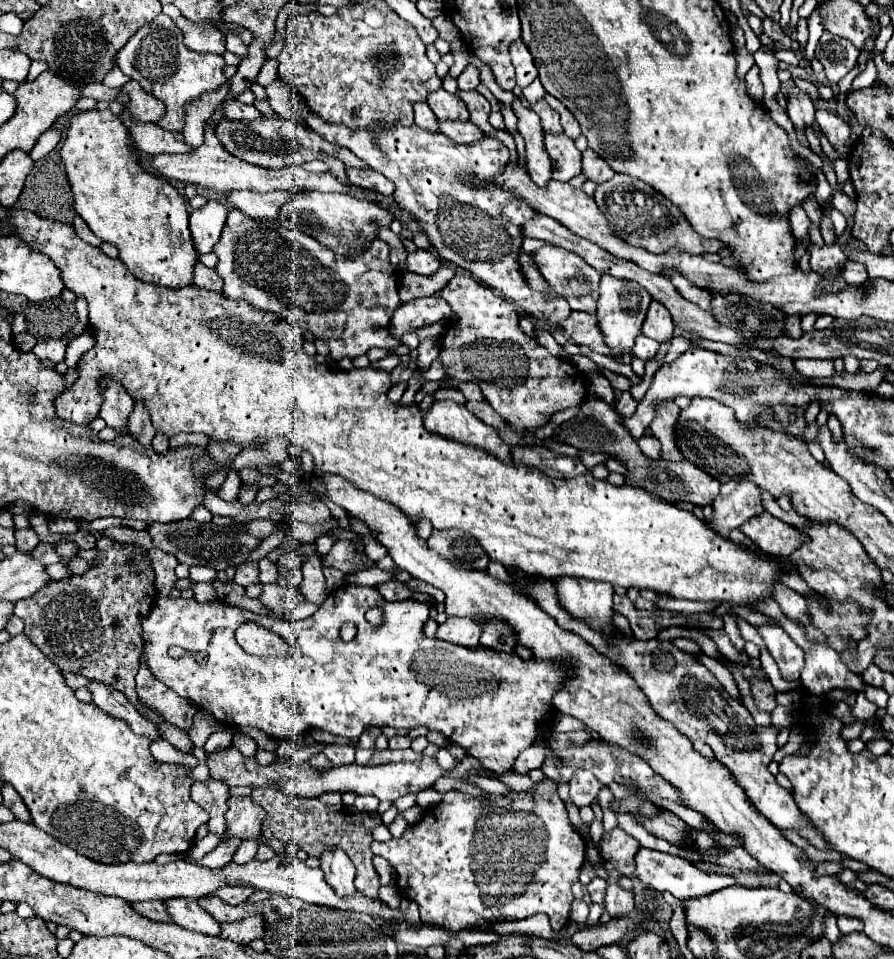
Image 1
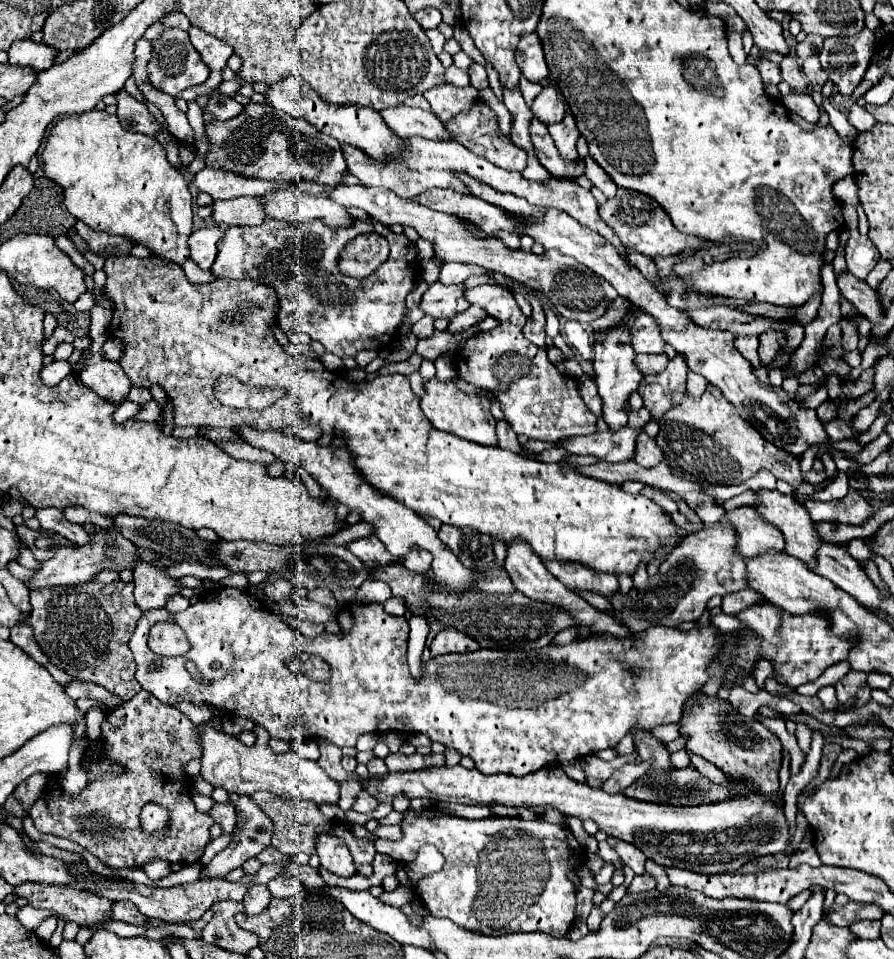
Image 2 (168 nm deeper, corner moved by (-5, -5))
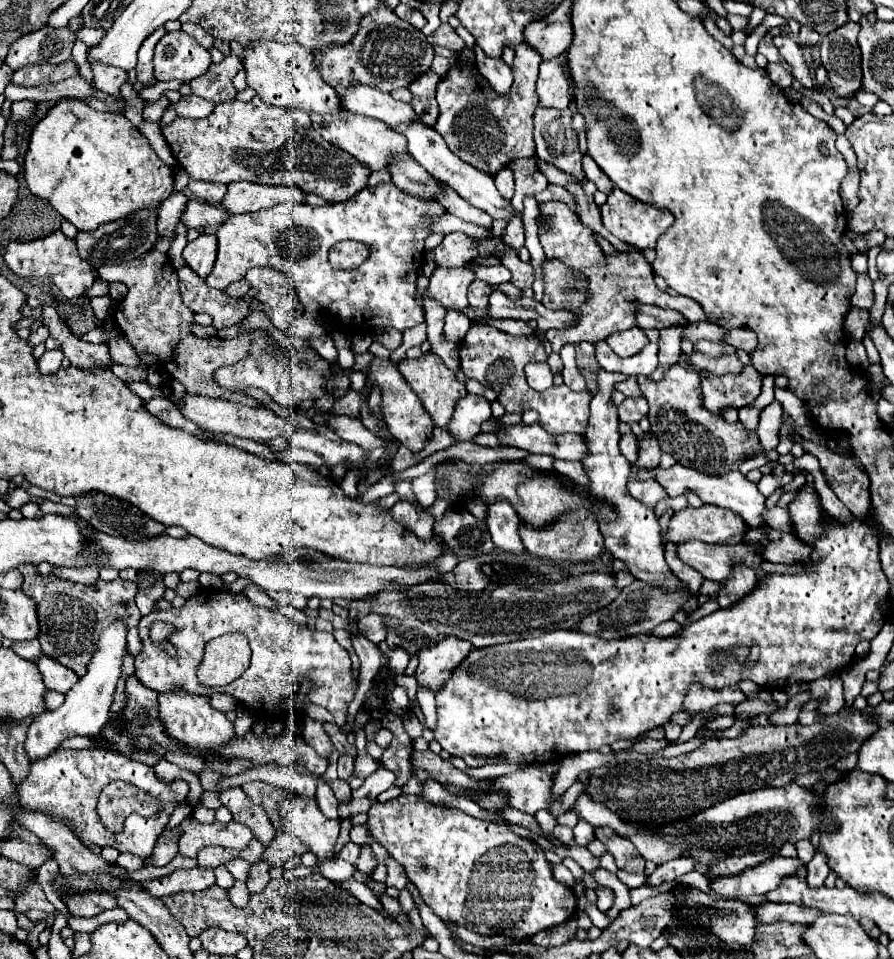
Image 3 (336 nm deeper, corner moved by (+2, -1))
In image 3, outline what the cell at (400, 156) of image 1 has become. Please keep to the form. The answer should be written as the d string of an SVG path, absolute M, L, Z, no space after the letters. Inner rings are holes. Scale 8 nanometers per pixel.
M250 42L244 48L242 58L244 70L248 74L248 86L256 90L256 94L262 100L268 100L268 104L276 104L282 108L300 108L308 114L328 114L328 112L340 112L340 100L338 94L330 84L326 84L320 76L320 72L314 66L312 50L300 46L300 44L278 44L278 42Z

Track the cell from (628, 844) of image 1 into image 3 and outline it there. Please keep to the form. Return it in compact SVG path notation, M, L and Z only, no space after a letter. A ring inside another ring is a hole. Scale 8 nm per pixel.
M596 828L596 838L602 844L606 844L608 852L614 856L614 862L620 870L644 872L644 858L640 856L640 852L632 846L632 842L628 838L618 836L610 828Z

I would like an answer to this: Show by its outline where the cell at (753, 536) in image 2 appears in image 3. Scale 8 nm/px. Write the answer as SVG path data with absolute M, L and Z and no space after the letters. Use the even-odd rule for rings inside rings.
M704 504L700 508L684 508L678 510L666 534L662 536L664 542L684 542L684 540L700 540L706 544L720 544L734 534L748 532L748 526L736 512L728 512L726 508Z

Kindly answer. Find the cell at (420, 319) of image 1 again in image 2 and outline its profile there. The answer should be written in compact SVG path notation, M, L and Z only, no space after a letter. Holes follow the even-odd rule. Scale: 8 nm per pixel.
M439 282L431 284L429 290L423 294L421 302L417 304L423 314L433 316L433 318L453 318L459 312L467 310L469 304L463 298L465 288L459 286L443 286Z

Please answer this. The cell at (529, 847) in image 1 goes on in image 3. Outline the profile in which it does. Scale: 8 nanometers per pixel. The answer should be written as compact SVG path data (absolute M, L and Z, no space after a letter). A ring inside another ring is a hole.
M402 794L386 804L376 802L368 812L368 826L372 836L388 850L388 854L406 868L408 878L416 884L422 900L444 922L466 926L468 930L482 936L500 934L506 938L522 940L562 924L576 912L574 892L554 880L542 848L512 834L504 824L484 822L464 814L462 810L434 806L420 796ZM420 860L426 862L424 870L418 868Z

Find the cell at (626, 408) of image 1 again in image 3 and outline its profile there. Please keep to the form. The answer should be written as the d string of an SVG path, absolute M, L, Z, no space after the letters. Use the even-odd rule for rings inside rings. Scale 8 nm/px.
M636 396L636 398L626 398L620 406L618 406L618 416L622 422L638 422L640 418L644 418L648 414L648 402L644 396Z

